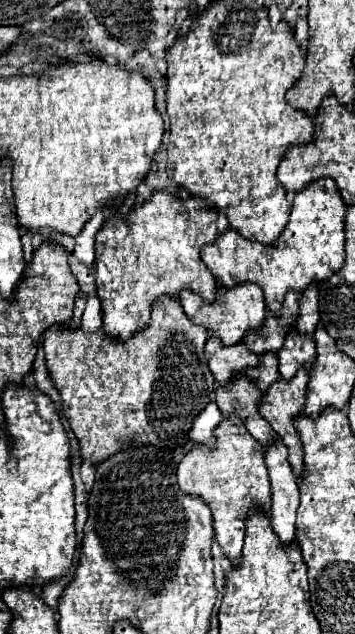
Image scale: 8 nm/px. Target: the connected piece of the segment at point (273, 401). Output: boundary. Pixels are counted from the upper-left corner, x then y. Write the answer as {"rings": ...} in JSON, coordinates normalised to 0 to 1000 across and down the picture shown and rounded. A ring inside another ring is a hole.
{"rings":[[[839,582],[834,595],[823,601],[783,598],[761,614],[738,623],[732,632],[732,655],[761,667],[761,674],[789,686],[789,692],[806,699],[817,711],[817,733],[828,746],[845,752],[856,743],[851,727],[851,699],[828,677],[828,658],[851,648],[851,639],[862,632],[862,607],[868,607],[868,585]]]}

